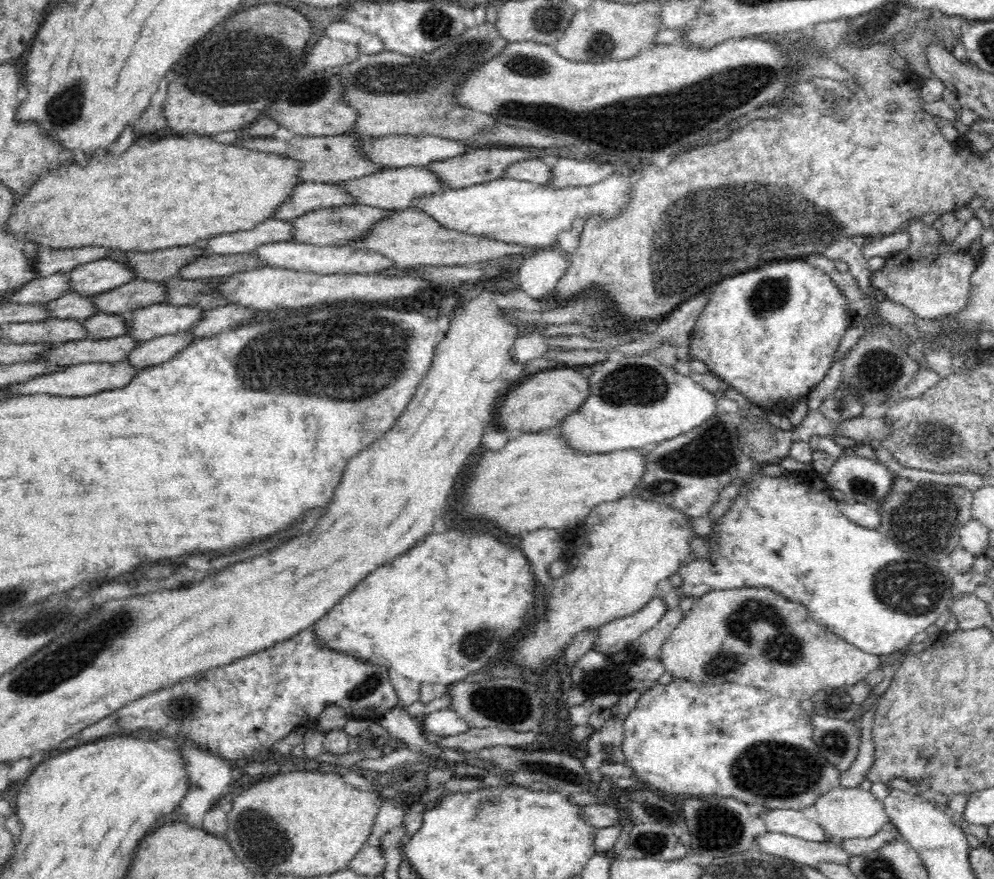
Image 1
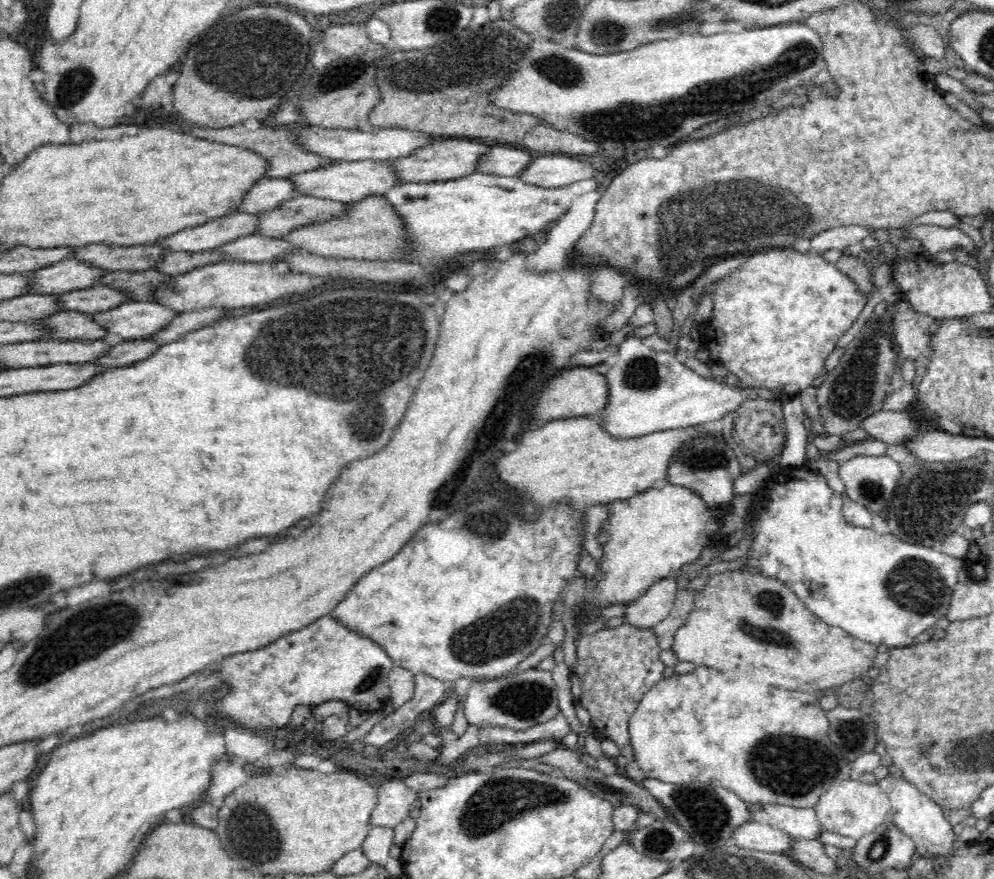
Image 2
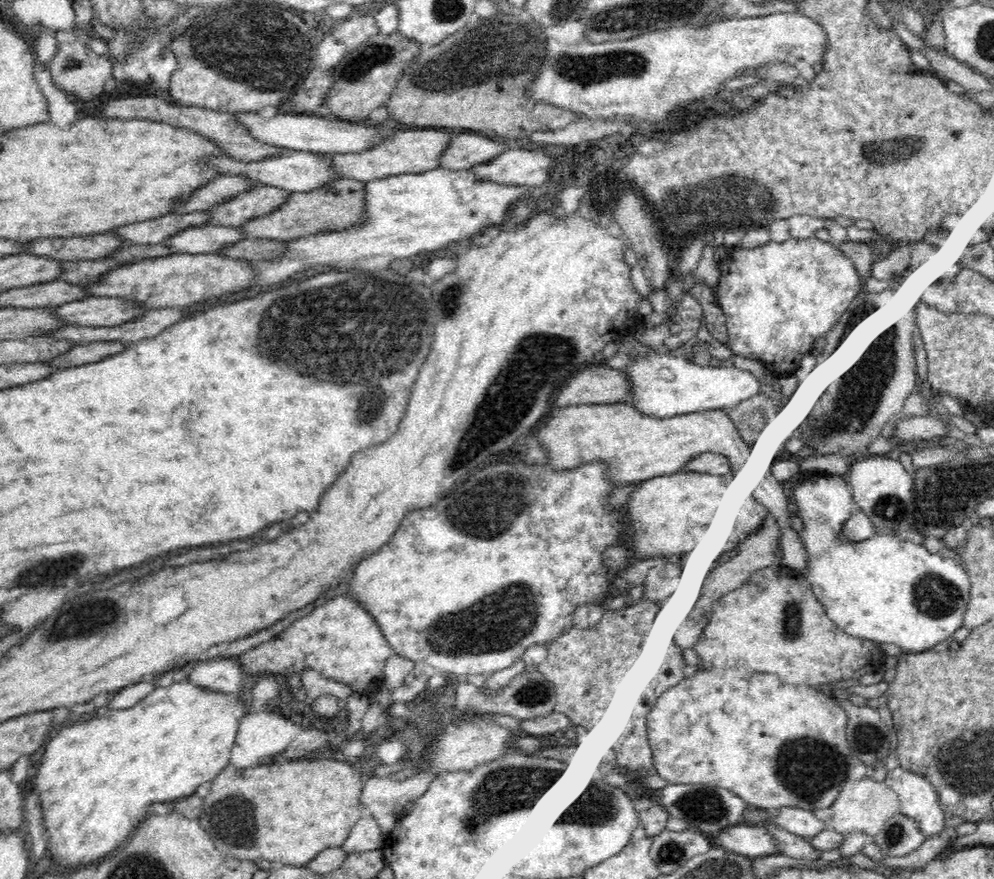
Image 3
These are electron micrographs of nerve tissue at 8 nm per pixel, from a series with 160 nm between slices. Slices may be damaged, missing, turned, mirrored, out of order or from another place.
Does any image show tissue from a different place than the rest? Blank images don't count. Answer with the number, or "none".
none

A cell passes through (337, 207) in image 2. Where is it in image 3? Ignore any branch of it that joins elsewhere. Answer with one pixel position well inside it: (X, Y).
(263, 199)

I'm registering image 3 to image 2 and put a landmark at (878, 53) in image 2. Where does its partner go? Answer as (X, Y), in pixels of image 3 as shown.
(871, 48)

